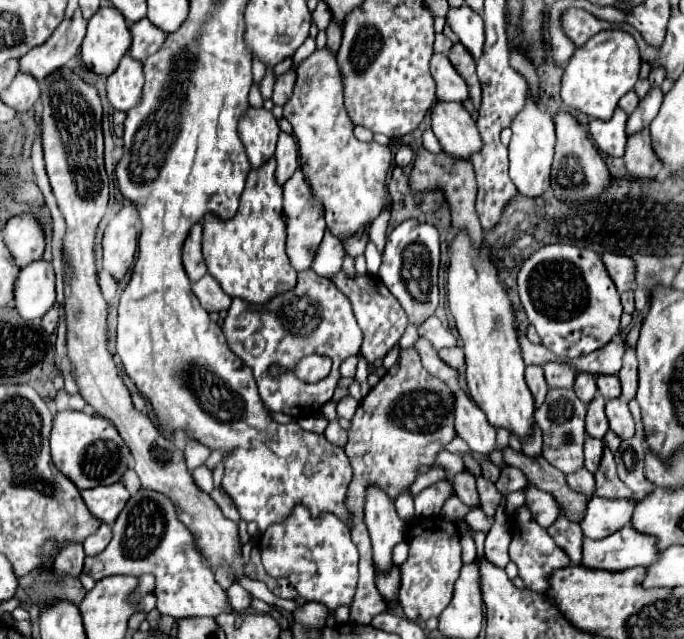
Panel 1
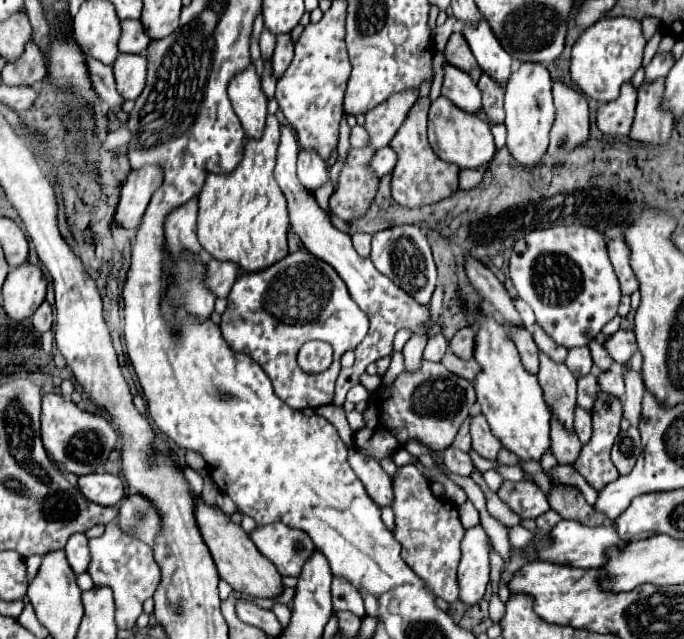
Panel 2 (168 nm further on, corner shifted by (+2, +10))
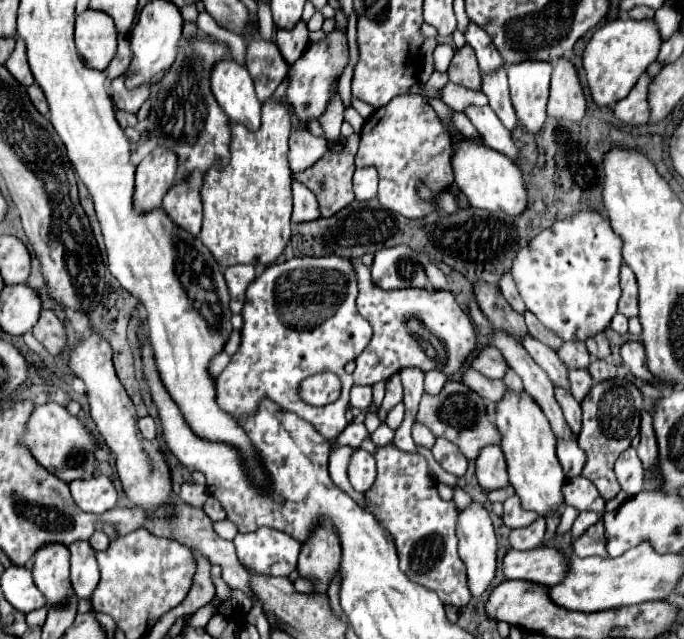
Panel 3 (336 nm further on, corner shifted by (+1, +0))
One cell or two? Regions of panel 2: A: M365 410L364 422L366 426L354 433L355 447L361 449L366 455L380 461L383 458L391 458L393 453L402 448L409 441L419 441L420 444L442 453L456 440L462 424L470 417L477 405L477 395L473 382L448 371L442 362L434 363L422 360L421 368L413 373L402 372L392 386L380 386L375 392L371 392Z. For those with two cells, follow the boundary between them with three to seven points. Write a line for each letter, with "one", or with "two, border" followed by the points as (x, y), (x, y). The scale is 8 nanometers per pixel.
A: one

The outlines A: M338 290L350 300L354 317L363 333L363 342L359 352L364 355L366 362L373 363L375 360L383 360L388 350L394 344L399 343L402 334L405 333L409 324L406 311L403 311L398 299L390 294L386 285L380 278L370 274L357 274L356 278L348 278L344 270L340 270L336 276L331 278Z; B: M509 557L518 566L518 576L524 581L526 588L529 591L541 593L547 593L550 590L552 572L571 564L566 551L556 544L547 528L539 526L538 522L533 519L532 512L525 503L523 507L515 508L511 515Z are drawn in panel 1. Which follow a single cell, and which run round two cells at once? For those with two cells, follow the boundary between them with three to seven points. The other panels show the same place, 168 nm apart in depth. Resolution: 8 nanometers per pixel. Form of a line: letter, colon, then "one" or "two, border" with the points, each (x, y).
A: one
B: one

